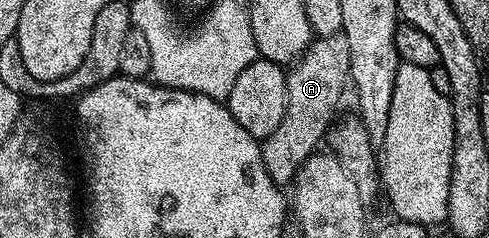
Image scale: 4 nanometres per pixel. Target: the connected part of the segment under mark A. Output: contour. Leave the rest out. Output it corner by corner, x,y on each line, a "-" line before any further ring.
341,33
312,38
311,44
287,71
285,117
281,117
281,125
277,125
277,129
273,129
273,133
261,143
265,169
276,187
283,189
286,183
287,186
294,184
295,174
301,165
309,156
316,154
318,147
315,146
326,140
336,118
335,106
343,90
348,90
350,77
349,45

